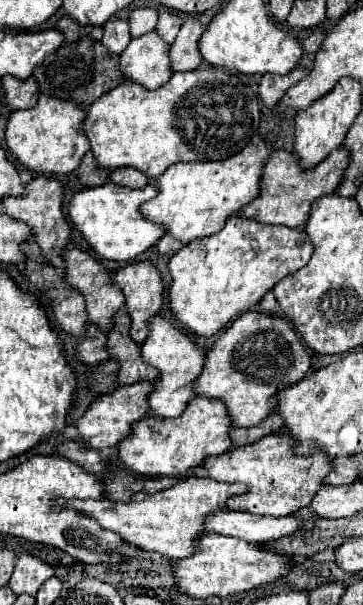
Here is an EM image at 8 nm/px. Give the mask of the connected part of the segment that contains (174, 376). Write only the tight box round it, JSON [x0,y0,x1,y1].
[139,315,205,417]

